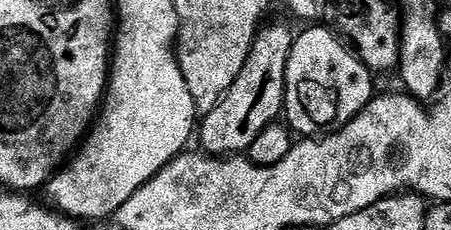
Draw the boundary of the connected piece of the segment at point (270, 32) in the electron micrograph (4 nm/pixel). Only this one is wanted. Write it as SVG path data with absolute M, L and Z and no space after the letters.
M283 22L264 25L255 37L253 48L245 60L245 68L237 76L223 99L202 115L197 142L211 156L239 156L247 152L261 132L278 123L287 101L287 65L296 35Z

